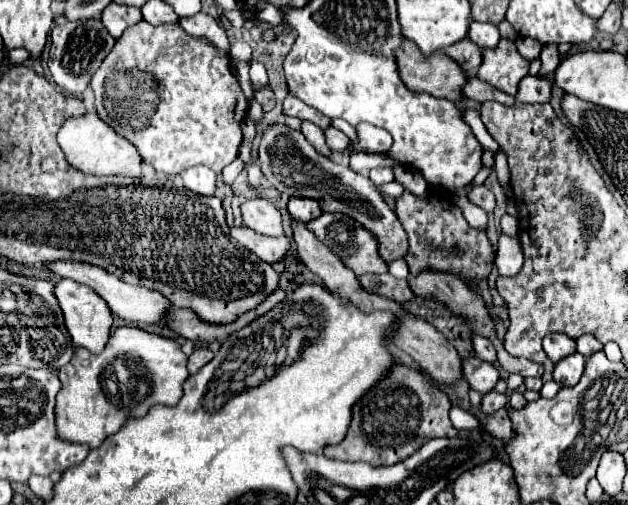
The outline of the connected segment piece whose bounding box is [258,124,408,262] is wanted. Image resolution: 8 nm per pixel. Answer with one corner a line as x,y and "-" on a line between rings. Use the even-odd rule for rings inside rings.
276,124
268,128
262,136
258,148
258,164
266,176
266,180
280,192
288,196
314,198
320,202
324,212
344,212
368,230
376,234
380,242
380,254
384,260
400,260
408,252
408,238
404,228
400,226
396,214
386,204
386,200
376,192
372,180
364,174
350,170
348,166
336,164
330,158
318,154
314,146
304,138
300,130
290,130
284,124

